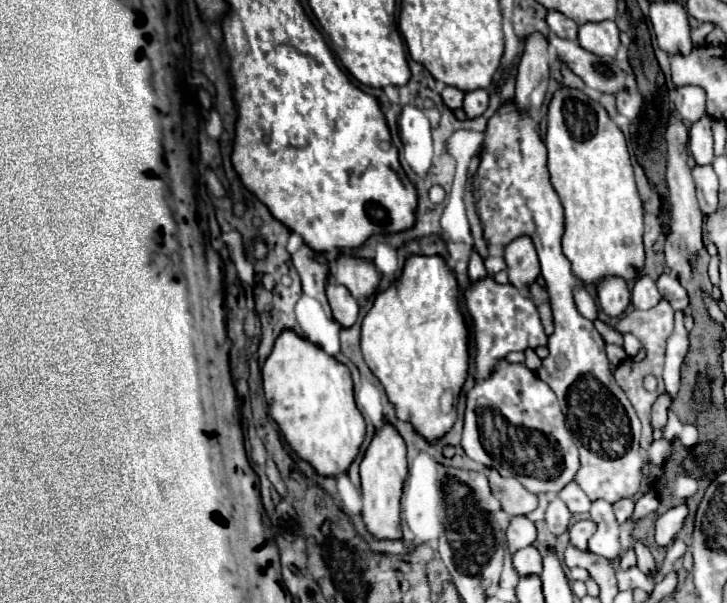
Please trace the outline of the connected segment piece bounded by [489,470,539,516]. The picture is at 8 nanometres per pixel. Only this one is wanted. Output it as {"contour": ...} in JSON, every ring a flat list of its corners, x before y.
{"contour":[[489,470,489,484,493,494,499,498,503,510,511,516,529,514,537,508,537,496,523,488,515,478,503,478,497,470]]}

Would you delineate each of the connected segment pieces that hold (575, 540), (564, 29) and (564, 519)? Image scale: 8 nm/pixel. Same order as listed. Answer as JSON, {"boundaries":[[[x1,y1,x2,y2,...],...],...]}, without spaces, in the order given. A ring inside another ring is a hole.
{"boundaries":[[[581,520,577,522,575,526,569,528,569,538,571,538,571,544,579,550,587,550,587,542,591,538,591,534,595,532,595,522,591,520]],[[549,12,547,24,549,24,551,32,555,32,559,38,577,40,577,24,573,20,569,20,567,16,563,16,561,12]],[[559,498,551,500,547,514,545,514,545,522,547,522,547,528,551,530,551,534,561,536,569,528,569,520,571,520,569,508]]]}

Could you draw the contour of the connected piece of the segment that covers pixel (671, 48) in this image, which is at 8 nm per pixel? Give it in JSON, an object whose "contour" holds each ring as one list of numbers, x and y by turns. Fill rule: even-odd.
{"contour":[[653,2,649,18,663,52,675,56,693,50,687,14,679,2]]}

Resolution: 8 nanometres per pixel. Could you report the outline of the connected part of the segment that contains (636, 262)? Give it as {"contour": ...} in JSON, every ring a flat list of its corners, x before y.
{"contour":[[561,88,549,104,545,146,551,184,565,208,563,254,571,262,575,278,595,286,609,276,635,280,645,268,643,206,623,132,611,122,603,106,579,90]]}

